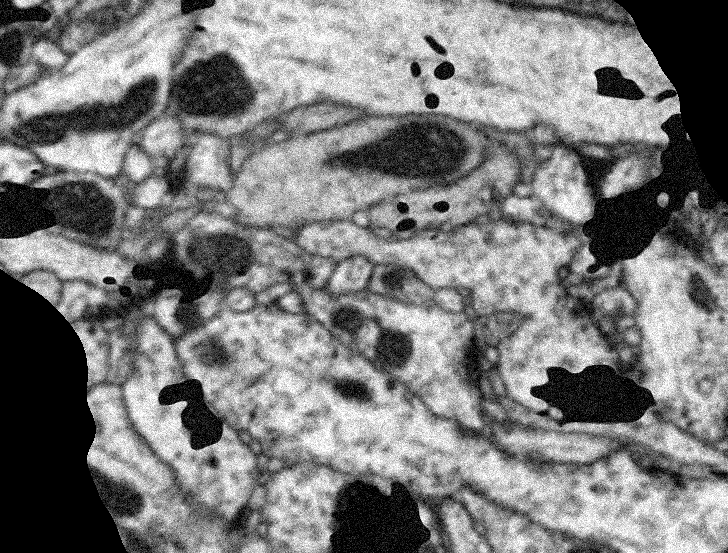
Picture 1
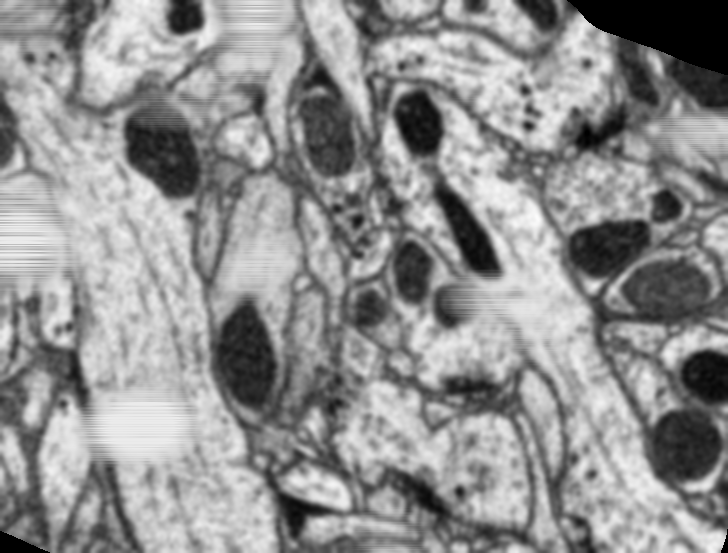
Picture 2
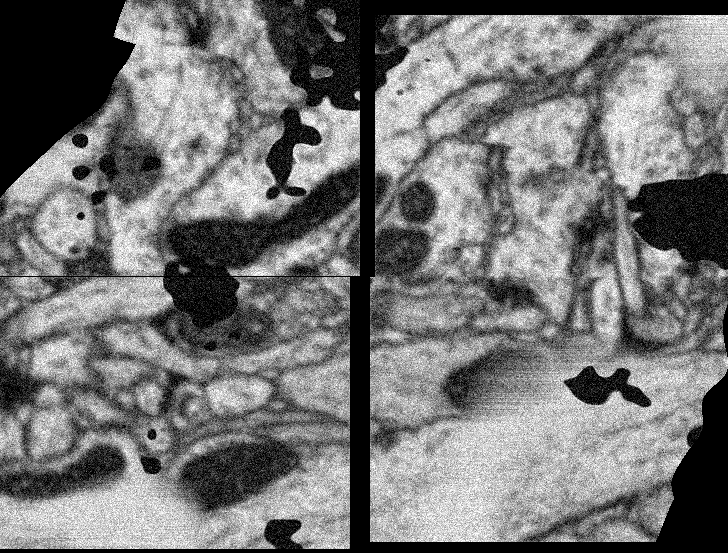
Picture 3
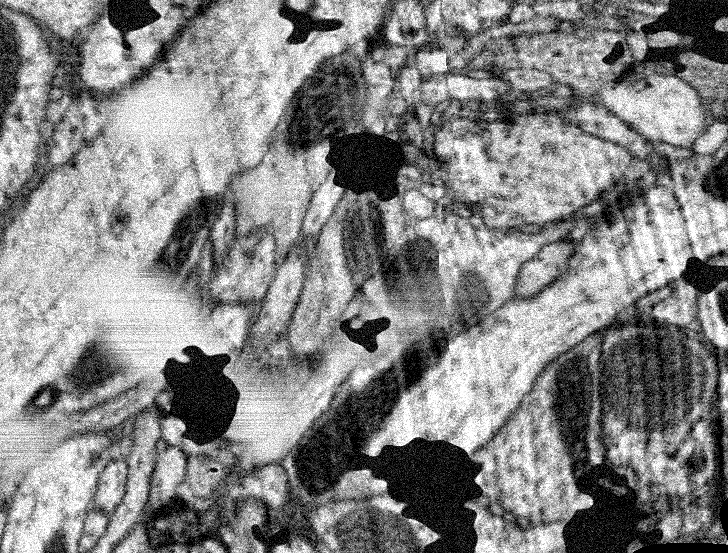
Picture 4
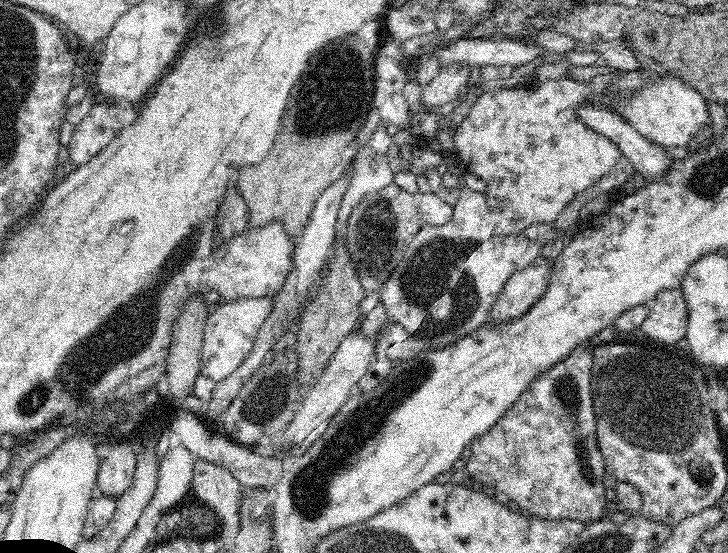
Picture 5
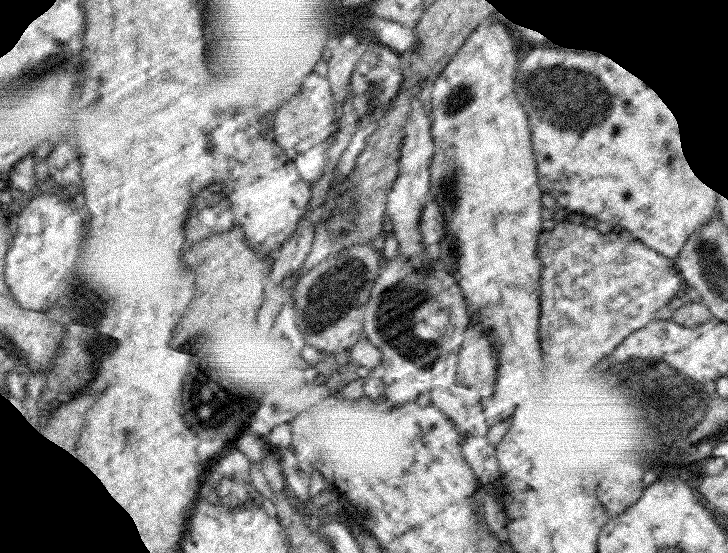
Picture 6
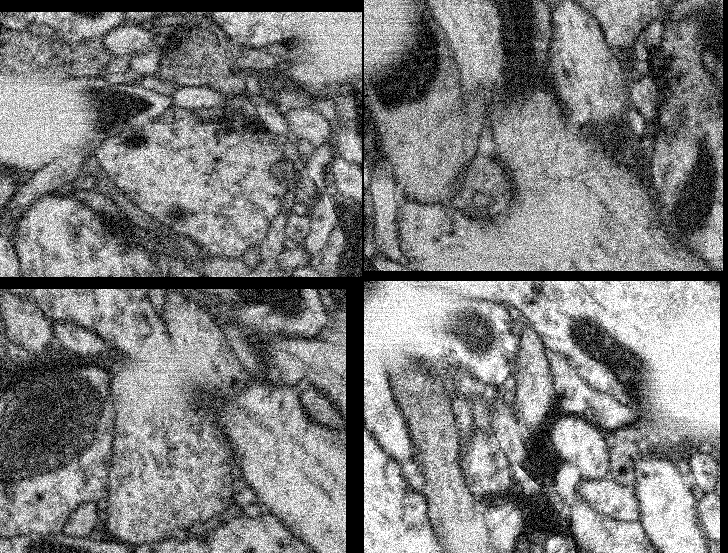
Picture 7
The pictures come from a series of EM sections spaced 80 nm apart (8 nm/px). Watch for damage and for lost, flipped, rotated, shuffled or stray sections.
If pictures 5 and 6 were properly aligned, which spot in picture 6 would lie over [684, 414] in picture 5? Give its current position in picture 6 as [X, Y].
[673, 417]

